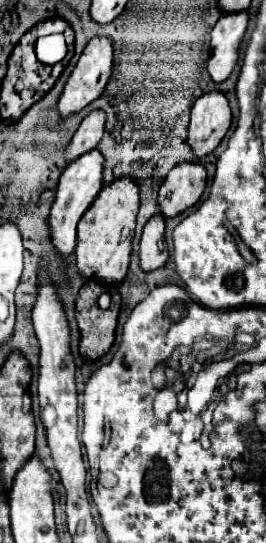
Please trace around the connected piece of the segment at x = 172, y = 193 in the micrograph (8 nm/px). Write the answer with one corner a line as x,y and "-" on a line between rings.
179,163
165,177
159,189
159,209
163,217
175,217
193,207
205,191
205,167
199,163

